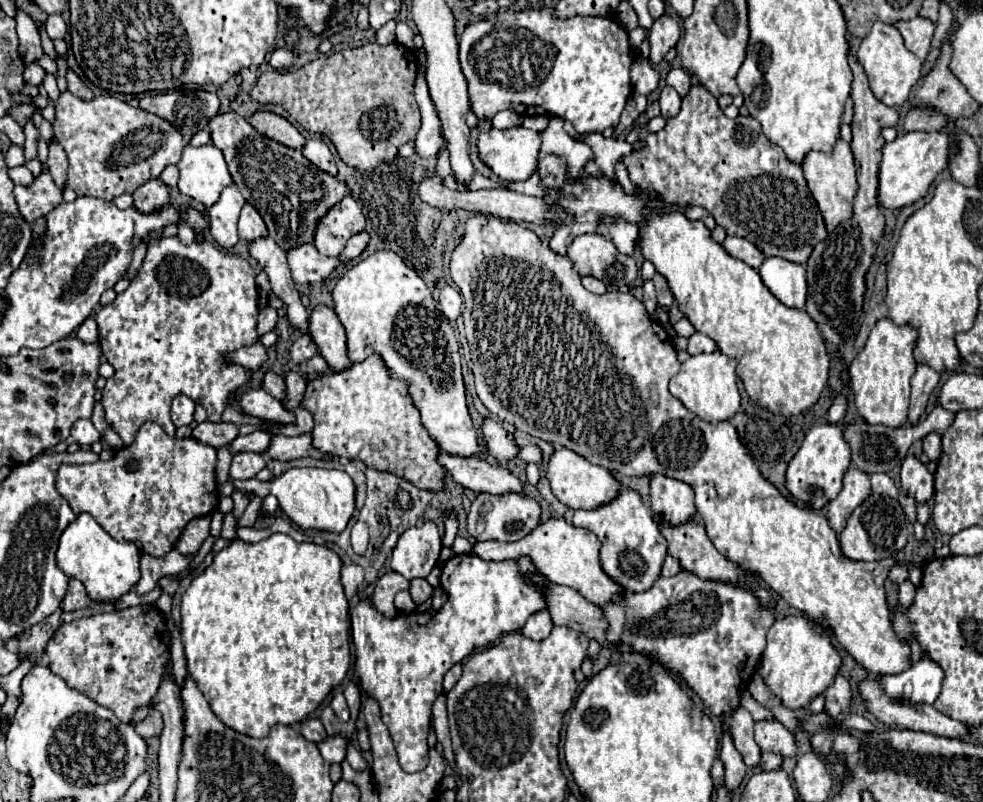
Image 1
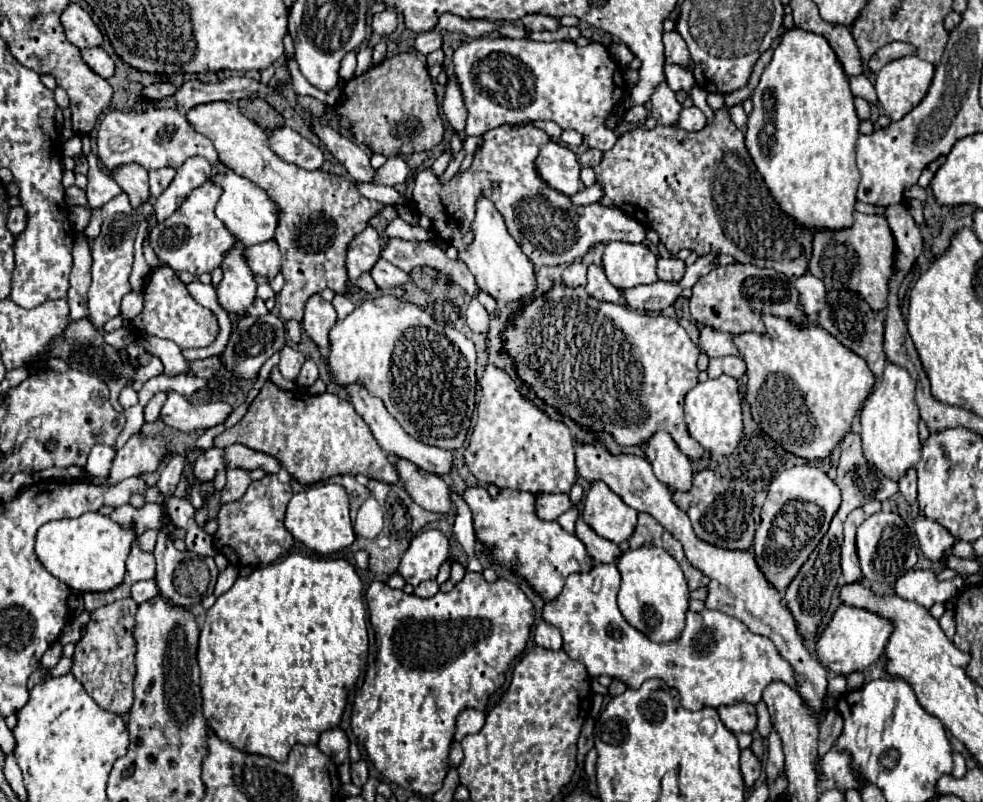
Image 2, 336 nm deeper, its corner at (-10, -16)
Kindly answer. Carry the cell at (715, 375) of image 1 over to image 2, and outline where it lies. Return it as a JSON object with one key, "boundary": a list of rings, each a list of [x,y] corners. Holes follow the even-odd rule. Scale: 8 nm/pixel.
{"boundary":[[[722,374],[714,380],[698,382],[688,394],[684,404],[684,420],[690,436],[706,448],[712,456],[728,456],[738,446],[742,436],[742,410],[740,410],[740,392],[736,378]]]}

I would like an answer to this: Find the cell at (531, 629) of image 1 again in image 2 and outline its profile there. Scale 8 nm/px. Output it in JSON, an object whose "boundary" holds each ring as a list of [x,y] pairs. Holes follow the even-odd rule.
{"boundary":[[[540,622],[534,630],[534,640],[538,646],[546,648],[546,650],[562,650],[562,634],[556,626],[552,624],[546,624],[546,622]]]}

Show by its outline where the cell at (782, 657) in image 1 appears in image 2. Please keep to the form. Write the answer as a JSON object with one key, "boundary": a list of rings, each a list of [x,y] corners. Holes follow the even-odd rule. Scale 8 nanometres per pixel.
{"boundary":[[[840,606],[824,632],[820,634],[816,642],[816,654],[818,660],[824,668],[836,672],[838,676],[848,676],[852,672],[862,672],[868,668],[872,662],[880,658],[884,652],[884,646],[888,644],[892,632],[892,624],[888,620],[882,620],[880,616],[874,616],[872,612],[860,610],[860,608],[850,608],[850,606]]]}

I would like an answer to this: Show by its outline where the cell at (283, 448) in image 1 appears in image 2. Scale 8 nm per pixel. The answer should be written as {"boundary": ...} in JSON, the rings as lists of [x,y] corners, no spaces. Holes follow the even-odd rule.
{"boundary":[[[232,444],[224,452],[226,452],[228,468],[244,468],[248,472],[262,468],[266,474],[278,474],[282,470],[282,464],[274,456],[252,450],[252,448],[242,446],[242,444]]]}

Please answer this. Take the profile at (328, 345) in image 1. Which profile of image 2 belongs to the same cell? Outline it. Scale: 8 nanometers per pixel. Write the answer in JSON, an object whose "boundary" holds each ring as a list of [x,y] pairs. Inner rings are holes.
{"boundary":[[[312,296],[306,302],[304,308],[304,330],[308,332],[308,336],[318,344],[318,348],[326,350],[330,348],[330,328],[336,324],[336,310],[330,302],[322,300],[322,296]]]}

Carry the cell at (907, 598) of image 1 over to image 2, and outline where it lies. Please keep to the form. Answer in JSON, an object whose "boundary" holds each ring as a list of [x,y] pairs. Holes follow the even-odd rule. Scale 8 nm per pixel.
{"boundary":[[[910,570],[896,582],[896,594],[914,602],[946,602],[954,598],[960,588],[960,576],[948,582],[938,582],[936,574],[930,570]]]}

